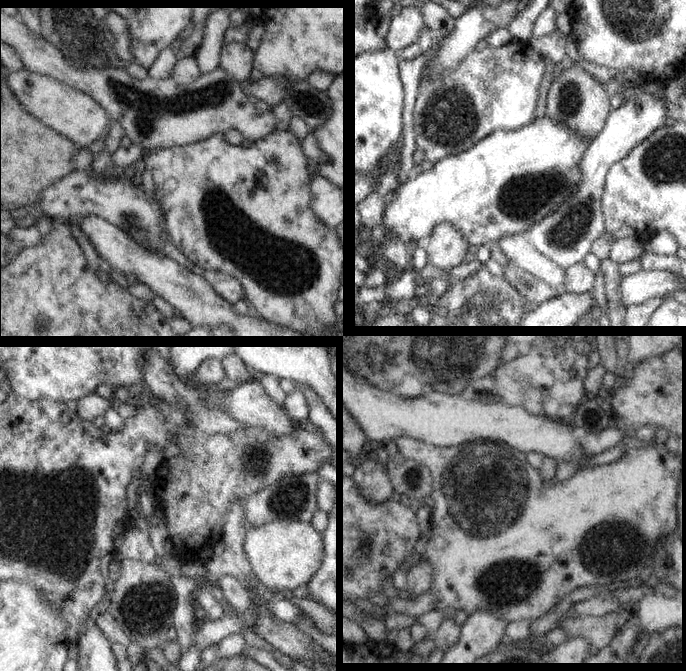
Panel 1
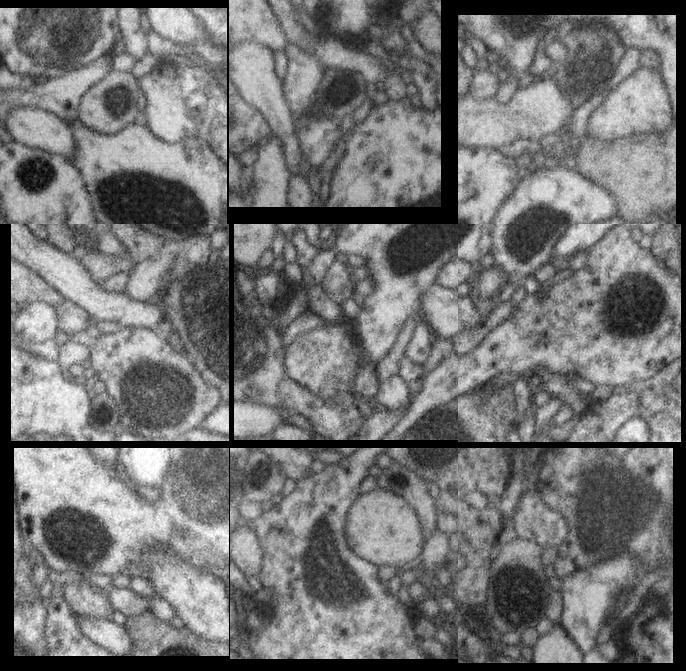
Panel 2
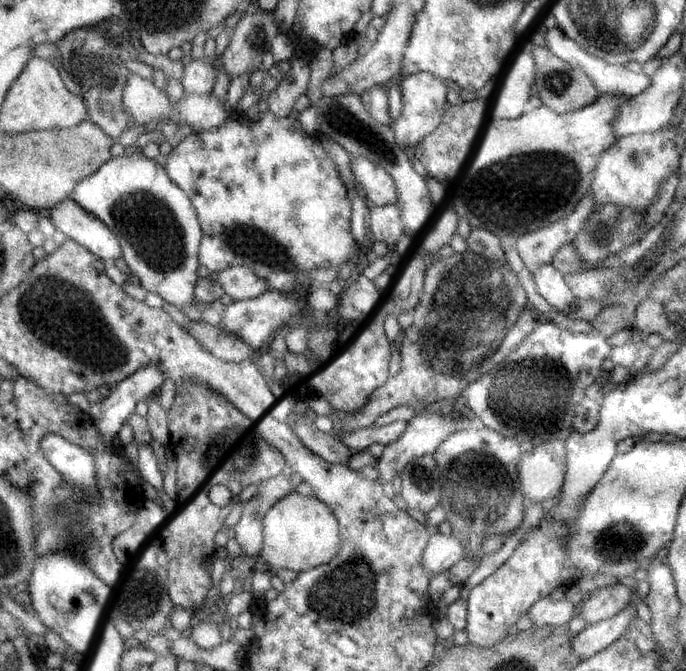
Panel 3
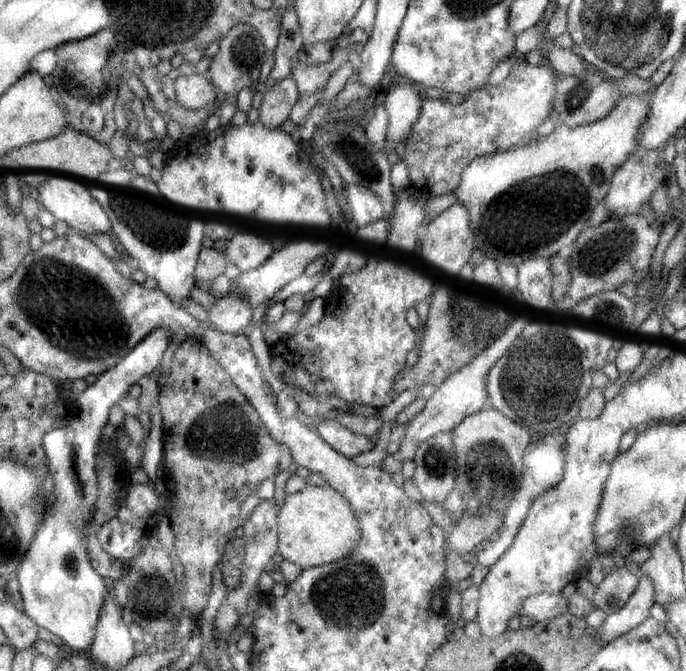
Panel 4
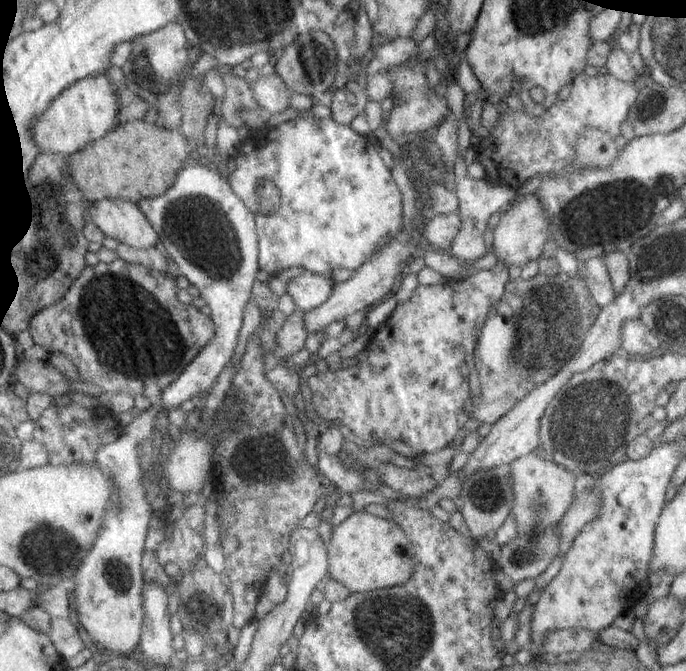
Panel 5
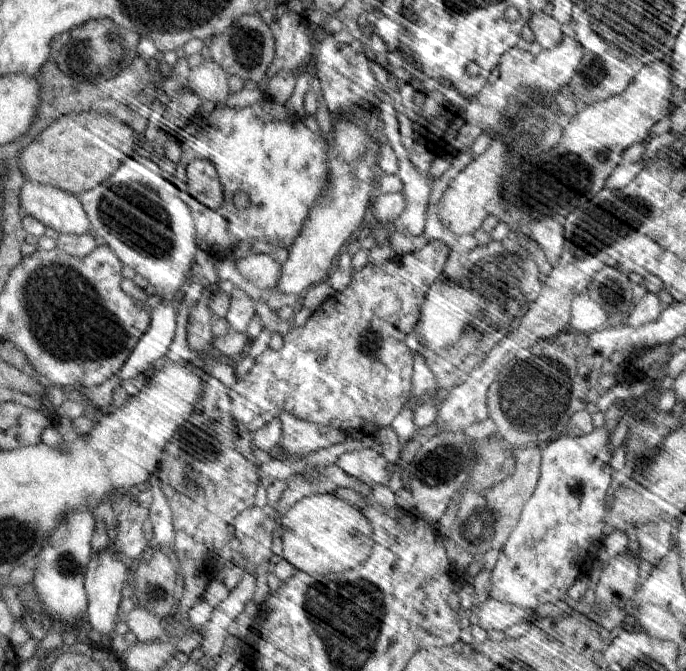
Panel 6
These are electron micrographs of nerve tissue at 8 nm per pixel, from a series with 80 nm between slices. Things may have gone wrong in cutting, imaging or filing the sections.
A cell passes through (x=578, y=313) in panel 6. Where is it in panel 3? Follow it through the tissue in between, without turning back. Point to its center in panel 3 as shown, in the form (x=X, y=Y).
(x=549, y=283)

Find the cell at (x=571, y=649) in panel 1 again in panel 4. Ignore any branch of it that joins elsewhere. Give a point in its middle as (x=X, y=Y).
(x=637, y=611)

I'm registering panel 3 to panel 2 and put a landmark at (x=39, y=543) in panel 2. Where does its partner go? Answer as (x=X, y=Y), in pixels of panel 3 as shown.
(x=654, y=554)

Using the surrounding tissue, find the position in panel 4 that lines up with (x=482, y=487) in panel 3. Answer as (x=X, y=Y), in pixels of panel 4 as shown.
(x=493, y=475)

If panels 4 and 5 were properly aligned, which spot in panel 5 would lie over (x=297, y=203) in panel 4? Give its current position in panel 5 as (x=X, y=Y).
(x=366, y=193)

